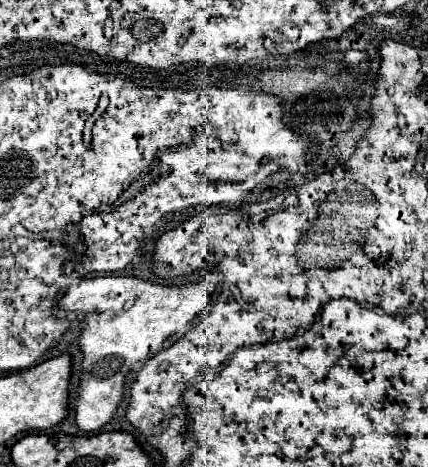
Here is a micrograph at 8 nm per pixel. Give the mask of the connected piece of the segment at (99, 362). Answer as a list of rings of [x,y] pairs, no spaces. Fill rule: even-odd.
[[[207,271],[199,281],[187,285],[161,285],[161,283],[143,281],[141,277],[101,275],[101,277],[83,277],[77,285],[71,285],[67,289],[65,297],[57,303],[57,307],[85,313],[85,325],[79,339],[85,359],[83,359],[81,385],[79,385],[79,397],[75,407],[75,423],[81,431],[91,433],[111,421],[111,417],[115,415],[123,399],[125,373],[133,369],[141,369],[157,351],[163,349],[163,343],[171,335],[180,335],[181,338],[192,329],[192,321],[206,308],[217,285],[219,285],[219,275],[215,271]]]

